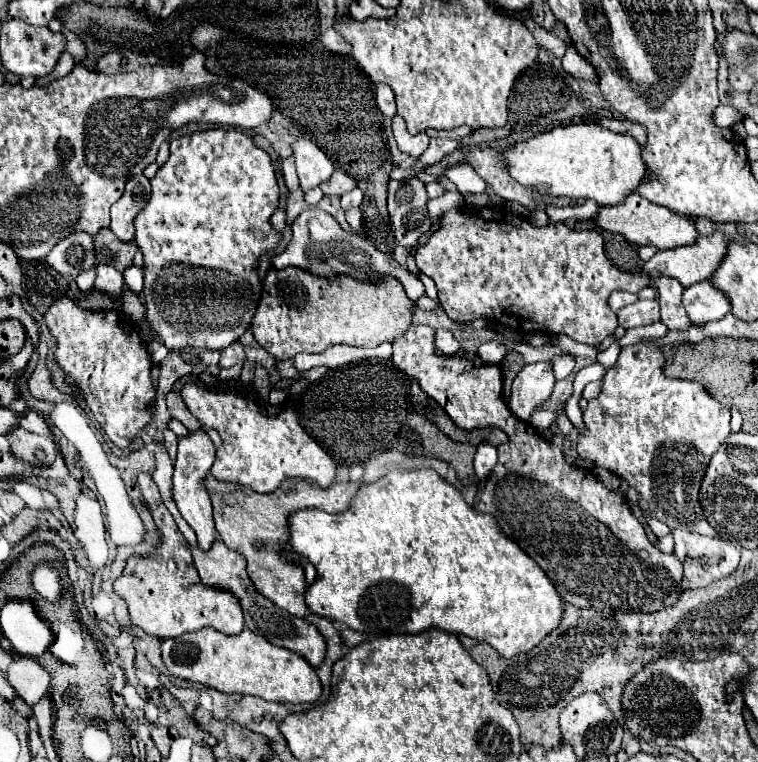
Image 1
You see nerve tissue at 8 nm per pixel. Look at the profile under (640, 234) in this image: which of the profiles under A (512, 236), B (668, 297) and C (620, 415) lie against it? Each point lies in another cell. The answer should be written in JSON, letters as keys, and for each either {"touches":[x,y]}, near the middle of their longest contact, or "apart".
{"A":{"touches":[681,246]},"B":"apart","C":"apart"}

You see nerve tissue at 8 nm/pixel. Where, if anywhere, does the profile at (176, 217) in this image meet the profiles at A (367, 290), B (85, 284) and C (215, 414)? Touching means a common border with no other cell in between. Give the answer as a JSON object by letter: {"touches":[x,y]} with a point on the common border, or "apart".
{"A":{"touches":[258,303]},"B":"apart","C":"apart"}

